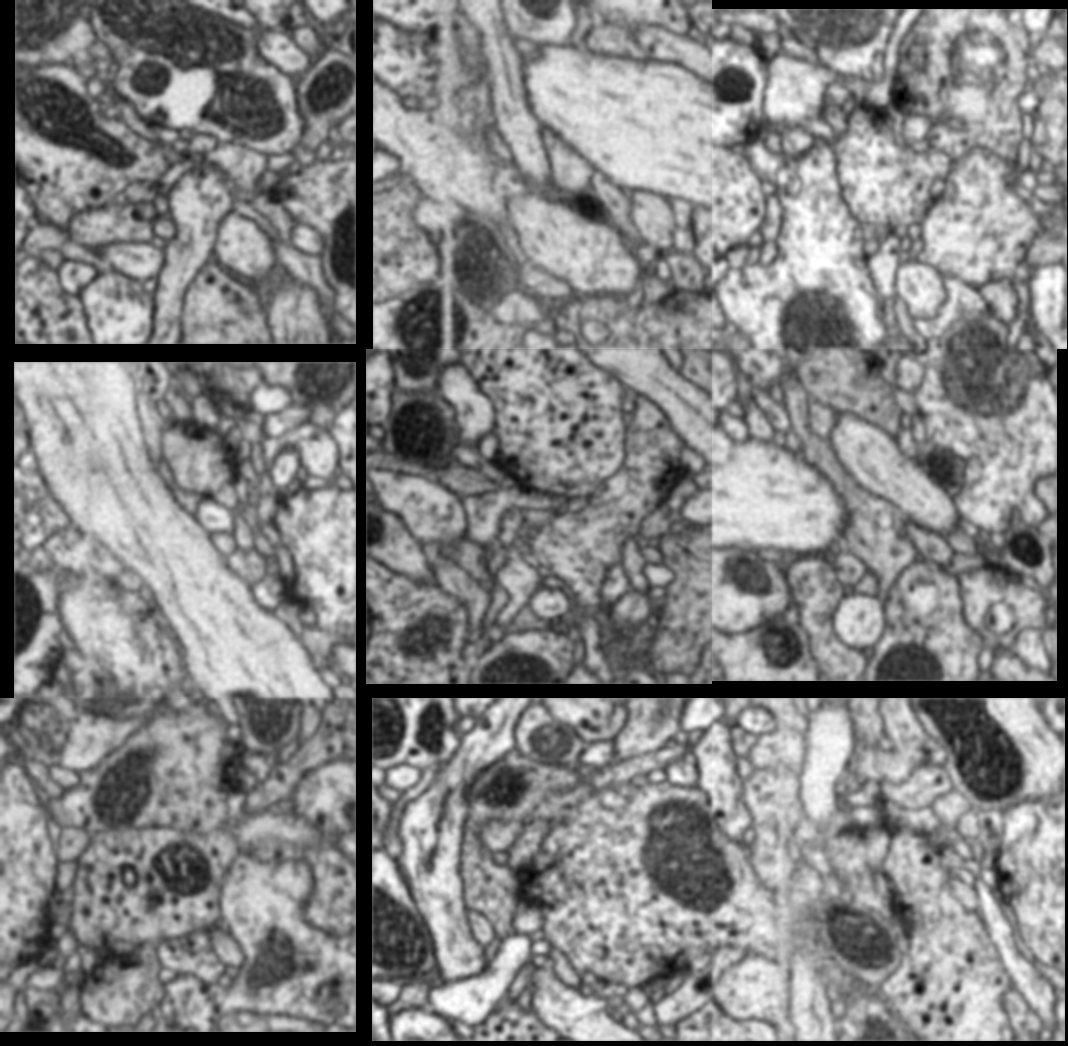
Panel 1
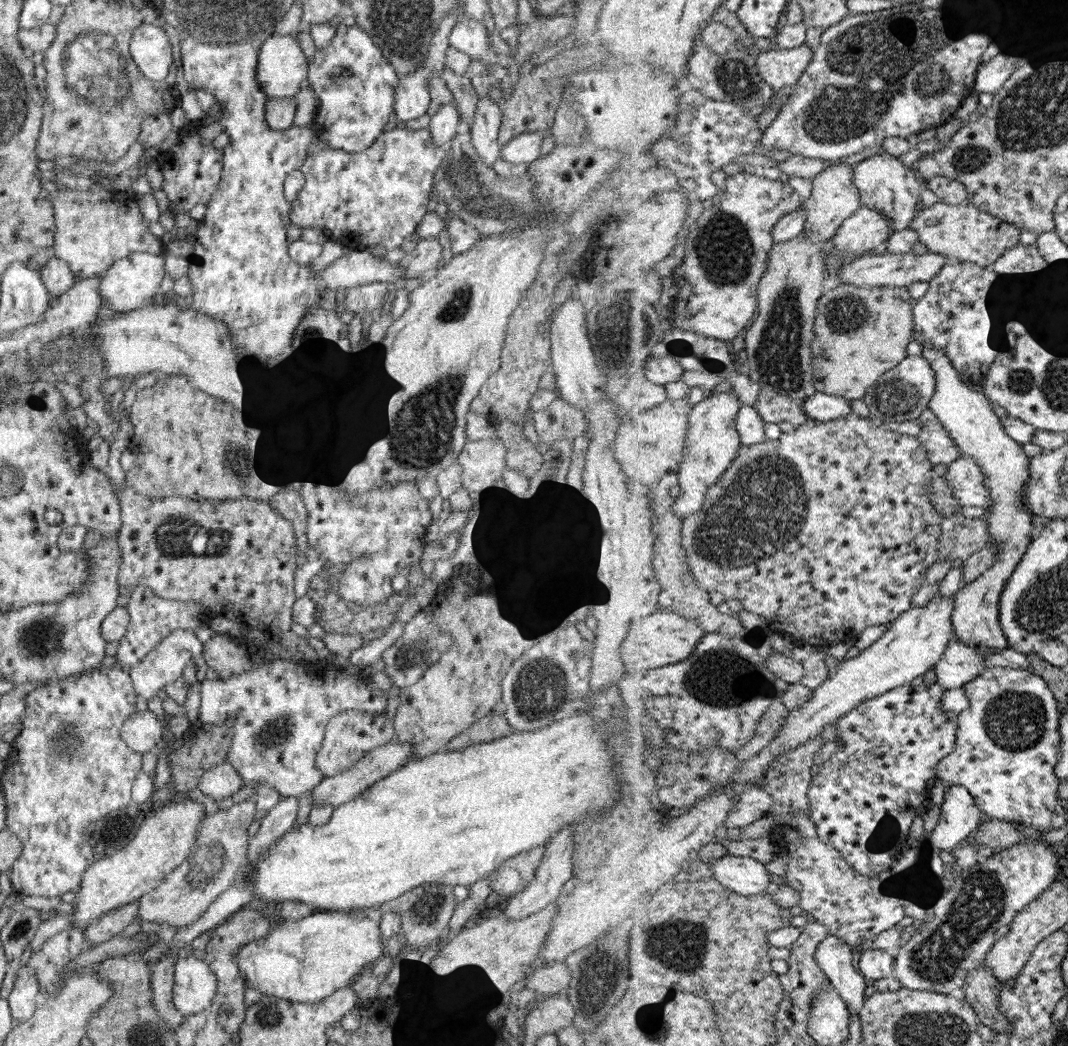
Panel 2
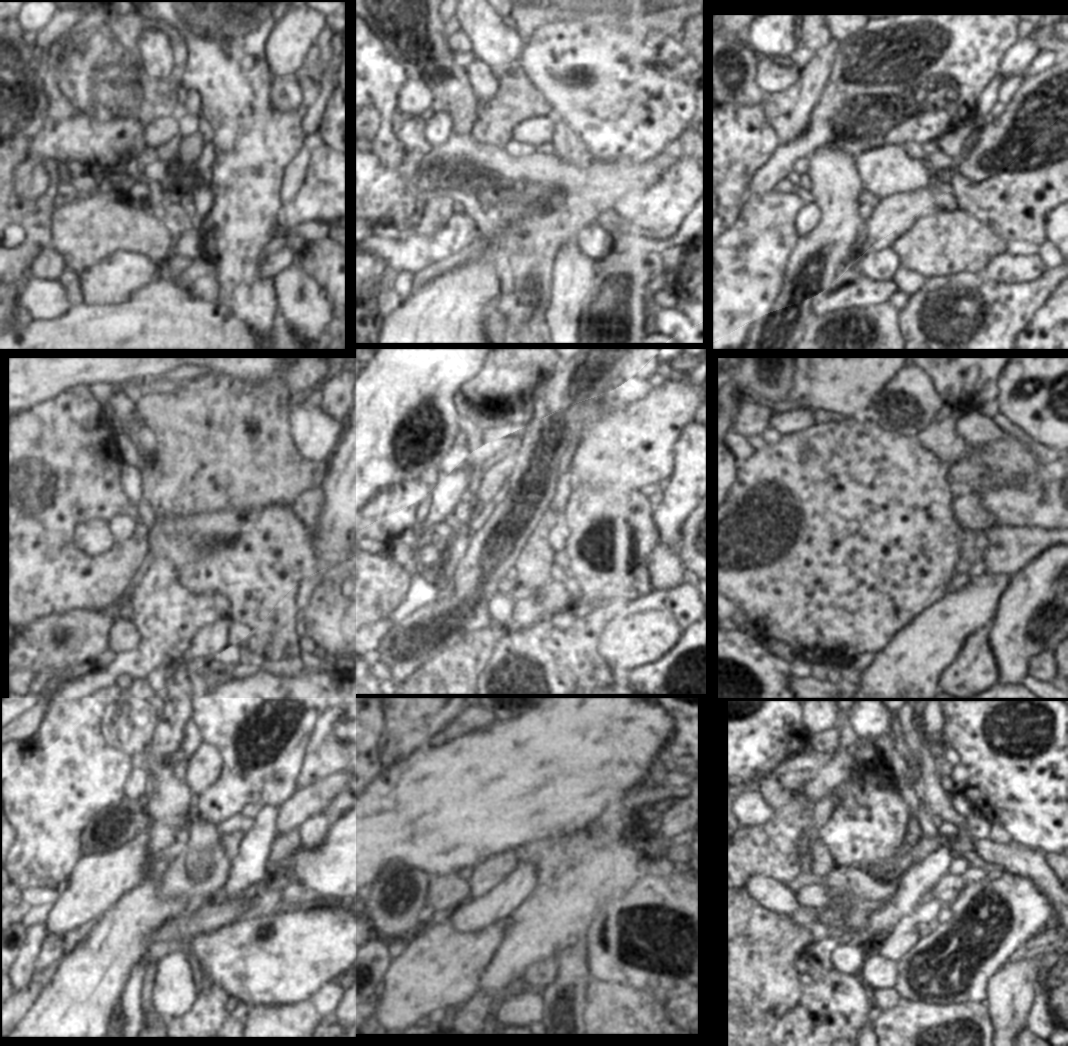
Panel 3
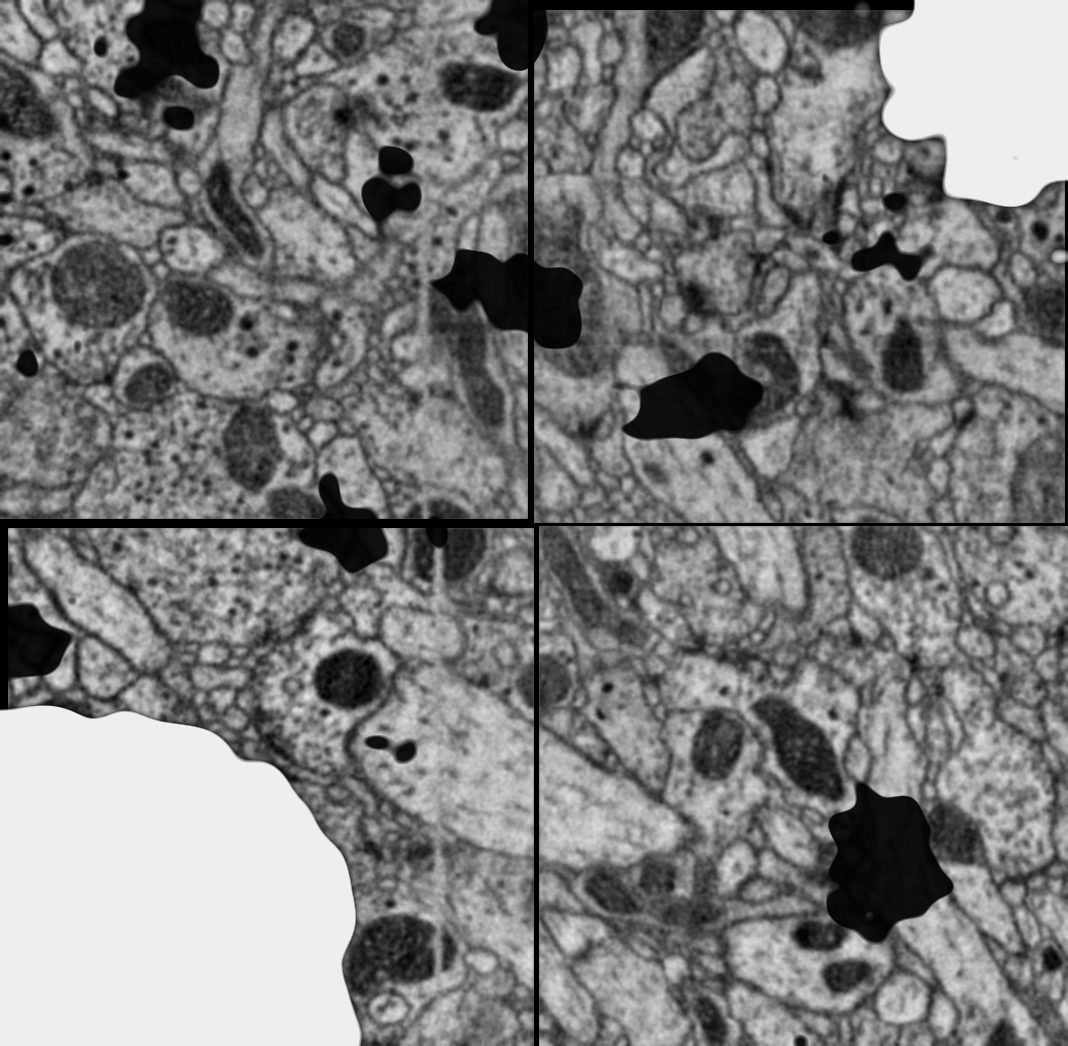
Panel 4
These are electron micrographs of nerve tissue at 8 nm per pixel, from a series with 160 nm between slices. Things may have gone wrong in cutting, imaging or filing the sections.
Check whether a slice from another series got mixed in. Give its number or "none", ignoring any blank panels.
none

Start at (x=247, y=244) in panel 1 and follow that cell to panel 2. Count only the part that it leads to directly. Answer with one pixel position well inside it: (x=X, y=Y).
(x=866, y=231)

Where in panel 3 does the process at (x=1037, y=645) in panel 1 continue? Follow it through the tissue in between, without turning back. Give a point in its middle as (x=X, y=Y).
(x=21, y=971)

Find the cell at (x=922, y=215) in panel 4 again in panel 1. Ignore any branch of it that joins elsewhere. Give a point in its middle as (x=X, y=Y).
(x=980, y=231)

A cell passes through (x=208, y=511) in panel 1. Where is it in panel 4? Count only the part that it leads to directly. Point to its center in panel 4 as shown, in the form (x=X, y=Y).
(x=517, y=136)

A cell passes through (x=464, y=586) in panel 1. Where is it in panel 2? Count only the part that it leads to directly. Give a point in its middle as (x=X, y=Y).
(x=982, y=991)

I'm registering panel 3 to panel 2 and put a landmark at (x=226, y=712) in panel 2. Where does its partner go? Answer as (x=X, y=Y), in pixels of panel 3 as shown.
(x=218, y=709)

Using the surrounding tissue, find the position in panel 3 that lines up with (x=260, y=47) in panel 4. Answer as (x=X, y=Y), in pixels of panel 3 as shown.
(x=812, y=59)

